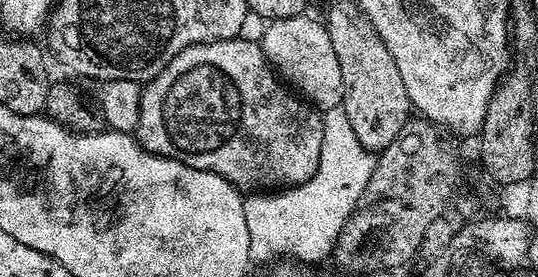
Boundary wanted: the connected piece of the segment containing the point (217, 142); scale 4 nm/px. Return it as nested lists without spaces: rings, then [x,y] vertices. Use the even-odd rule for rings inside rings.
[[[242,39],[207,41],[204,45],[190,45],[185,51],[178,53],[159,74],[152,77],[150,81],[142,86],[139,95],[137,140],[144,149],[149,150],[151,153],[168,157],[174,161],[180,161],[194,169],[221,175],[229,184],[243,191],[251,191],[256,187],[290,187],[305,183],[310,177],[315,176],[321,159],[323,116],[324,114],[320,110],[312,107],[306,100],[300,99],[280,80],[271,62],[263,54],[262,44]]]

